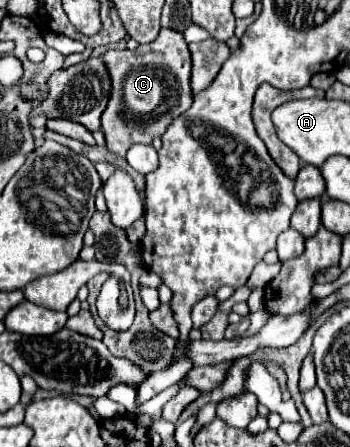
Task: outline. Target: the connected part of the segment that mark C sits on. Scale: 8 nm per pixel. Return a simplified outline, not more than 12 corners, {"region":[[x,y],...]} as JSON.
{"region":[[182,32],[108,50],[106,148],[152,144],[192,104]]}

